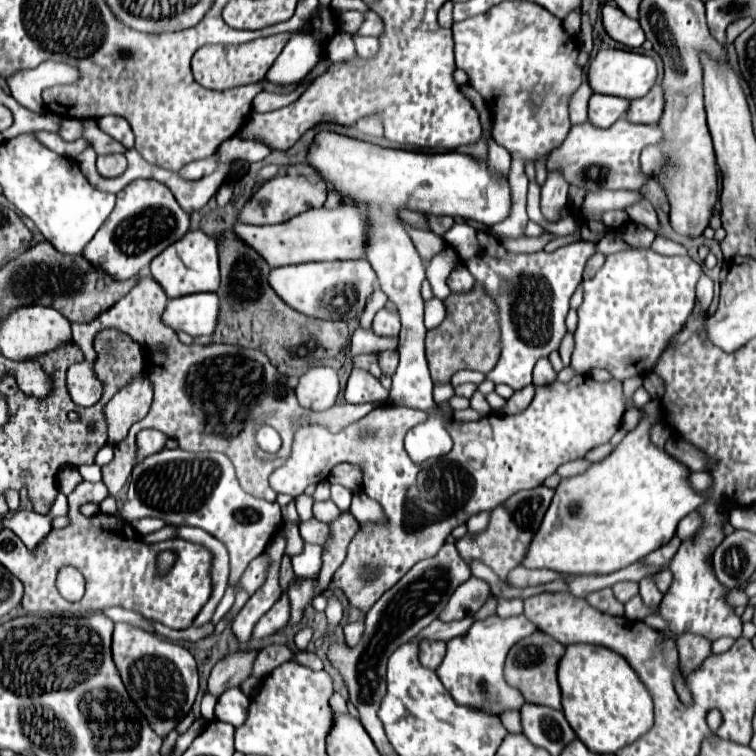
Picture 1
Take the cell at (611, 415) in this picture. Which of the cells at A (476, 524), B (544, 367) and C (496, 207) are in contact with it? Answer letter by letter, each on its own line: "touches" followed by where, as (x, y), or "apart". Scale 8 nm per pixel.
A: touches (475, 513)
B: touches (544, 384)
C: touches (414, 426)

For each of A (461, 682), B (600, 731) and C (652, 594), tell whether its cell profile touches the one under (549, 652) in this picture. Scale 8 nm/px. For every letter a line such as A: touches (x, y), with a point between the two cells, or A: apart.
A: touches (504, 667)
B: touches (558, 680)
C: apart

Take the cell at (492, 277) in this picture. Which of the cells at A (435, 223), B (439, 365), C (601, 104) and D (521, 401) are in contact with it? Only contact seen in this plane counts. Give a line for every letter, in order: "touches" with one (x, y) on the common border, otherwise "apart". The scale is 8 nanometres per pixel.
A: touches (448, 230)
B: touches (497, 322)
C: apart
D: touches (523, 387)

